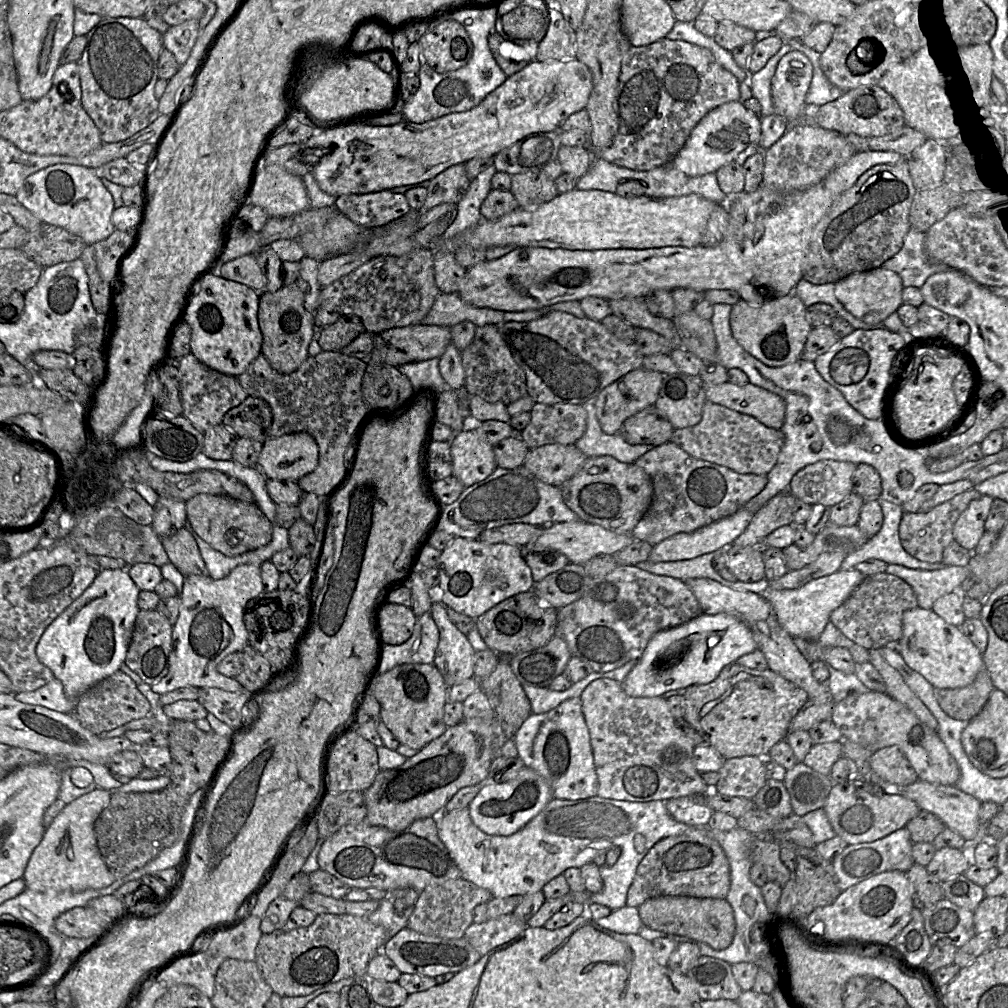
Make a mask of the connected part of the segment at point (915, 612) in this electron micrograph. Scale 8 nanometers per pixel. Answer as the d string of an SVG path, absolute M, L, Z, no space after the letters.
M916 607L902 617L901 655L934 688L961 688L971 684L984 668L983 654L961 631L945 622L932 609Z

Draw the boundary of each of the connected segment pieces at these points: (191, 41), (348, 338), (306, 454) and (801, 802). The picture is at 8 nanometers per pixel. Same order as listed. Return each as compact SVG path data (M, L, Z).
M187 20L179 25L170 26L162 35L163 49L169 50L179 66L182 66L188 60L198 35L198 20Z
M341 315L333 324L318 329L318 334L315 333L315 339L323 351L340 351L365 331L358 316Z
M297 432L268 438L256 467L267 479L298 481L316 469L318 459L315 439L309 433Z
M798 762L787 770L784 784L790 796L793 814L802 817L824 808L834 782L830 774L822 774Z

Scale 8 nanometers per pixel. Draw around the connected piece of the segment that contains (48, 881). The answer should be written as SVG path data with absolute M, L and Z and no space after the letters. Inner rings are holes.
M97 788L65 805L46 827L40 844L33 851L23 879L27 889L37 892L71 891L106 888L115 882L100 854L94 823L108 806L111 792Z

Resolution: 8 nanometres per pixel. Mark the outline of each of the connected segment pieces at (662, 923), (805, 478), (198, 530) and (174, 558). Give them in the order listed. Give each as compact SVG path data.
M658 896L641 904L638 912L646 927L692 938L709 945L714 950L723 950L729 947L735 934L736 923L733 909L726 899Z
M837 460L809 464L792 477L787 491L810 505L832 507L853 493L852 477L856 465Z
M198 494L185 503L192 530L214 550L233 557L266 546L272 539L273 523L256 503L246 503L222 495Z
M182 527L176 533L162 538L161 542L168 555L169 562L185 577L191 575L209 577L209 571L192 532Z

